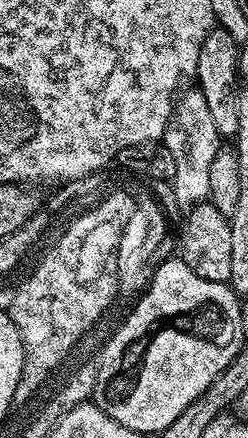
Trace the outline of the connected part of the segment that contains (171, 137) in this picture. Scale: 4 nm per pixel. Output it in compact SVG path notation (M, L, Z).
M197 88L185 91L175 103L175 114L170 118L169 126L163 138L164 148L172 152L176 160L176 176L172 180L174 198L182 206L193 208L210 197L210 173L216 152L220 149L222 135L213 123L212 112L205 103L204 94Z

